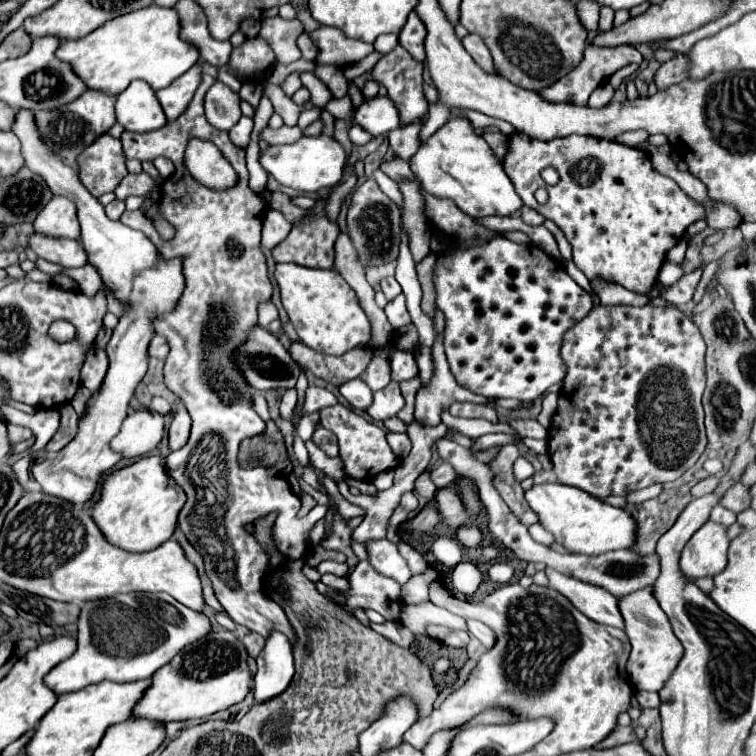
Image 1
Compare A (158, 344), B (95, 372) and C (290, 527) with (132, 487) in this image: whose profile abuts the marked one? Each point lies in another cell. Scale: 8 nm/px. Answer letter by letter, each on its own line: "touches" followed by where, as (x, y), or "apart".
A: apart
B: apart
C: touches (179, 486)

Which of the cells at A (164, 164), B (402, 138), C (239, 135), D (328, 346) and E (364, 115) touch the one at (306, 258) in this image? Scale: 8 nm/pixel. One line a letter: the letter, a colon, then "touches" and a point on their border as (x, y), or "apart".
A: apart
B: apart
C: apart
D: touches (305, 266)
E: apart

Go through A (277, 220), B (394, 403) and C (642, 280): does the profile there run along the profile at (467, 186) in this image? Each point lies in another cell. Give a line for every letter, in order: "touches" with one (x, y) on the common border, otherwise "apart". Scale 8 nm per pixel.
A: apart
B: apart
C: touches (513, 183)

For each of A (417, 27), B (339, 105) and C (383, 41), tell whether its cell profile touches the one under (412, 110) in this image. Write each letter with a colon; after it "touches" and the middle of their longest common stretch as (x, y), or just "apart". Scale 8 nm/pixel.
A: touches (411, 54)
B: apart
C: touches (391, 50)

